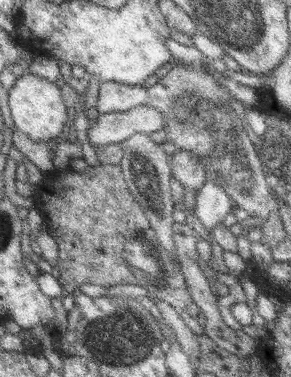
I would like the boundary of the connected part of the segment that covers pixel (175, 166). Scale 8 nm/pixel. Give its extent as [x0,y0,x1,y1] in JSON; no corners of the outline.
[169,152,206,213]

